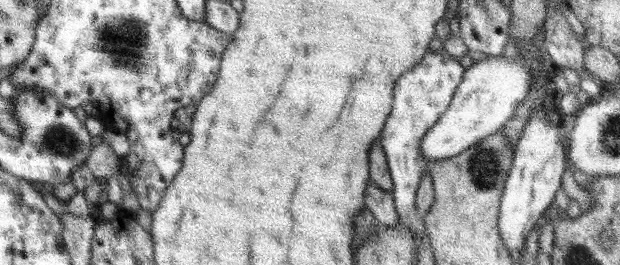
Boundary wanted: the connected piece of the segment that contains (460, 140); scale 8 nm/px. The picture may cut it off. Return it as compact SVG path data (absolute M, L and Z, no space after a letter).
M489 56L482 62L473 64L465 70L462 82L458 85L447 110L422 137L420 154L429 164L432 161L455 157L484 140L486 136L498 132L504 123L512 118L516 107L524 101L530 91L530 85L532 72L527 60Z

